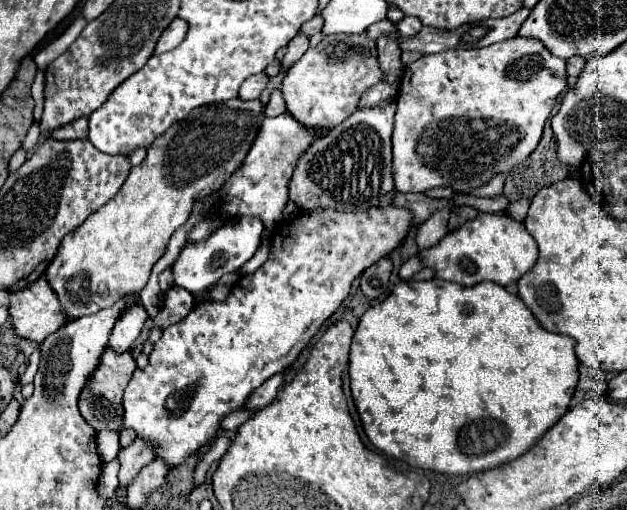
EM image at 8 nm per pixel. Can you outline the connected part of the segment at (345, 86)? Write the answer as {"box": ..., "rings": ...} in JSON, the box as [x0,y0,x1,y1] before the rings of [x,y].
{"box":[282,35,382,129],"rings":[[[328,35],[316,49],[308,49],[282,81],[282,93],[288,107],[300,123],[310,129],[332,129],[356,111],[360,95],[382,77],[376,59],[376,43],[366,35]]]}

